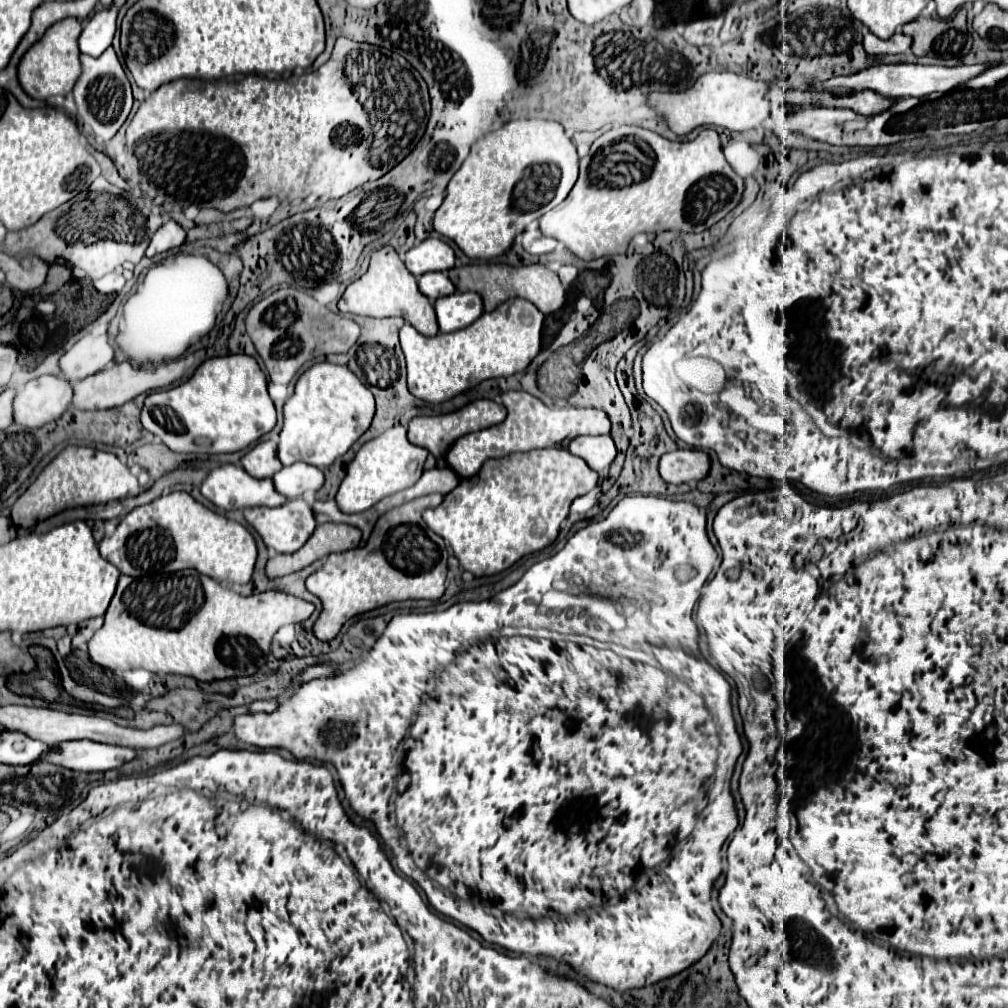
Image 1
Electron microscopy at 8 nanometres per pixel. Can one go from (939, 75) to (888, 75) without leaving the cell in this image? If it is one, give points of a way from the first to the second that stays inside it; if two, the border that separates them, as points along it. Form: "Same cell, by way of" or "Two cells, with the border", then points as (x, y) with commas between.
Same cell, by way of (913, 75)

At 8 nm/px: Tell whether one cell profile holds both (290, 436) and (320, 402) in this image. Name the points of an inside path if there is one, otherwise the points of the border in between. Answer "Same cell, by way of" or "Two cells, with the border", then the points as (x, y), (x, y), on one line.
Same cell, by way of (305, 417)

